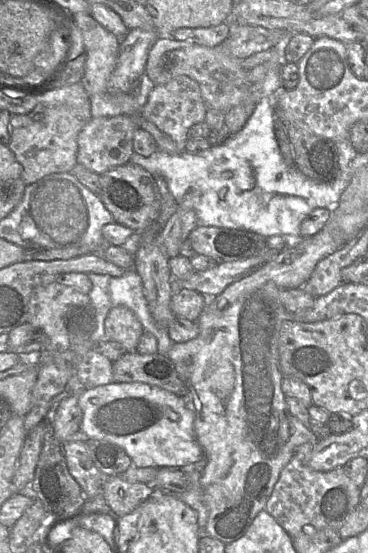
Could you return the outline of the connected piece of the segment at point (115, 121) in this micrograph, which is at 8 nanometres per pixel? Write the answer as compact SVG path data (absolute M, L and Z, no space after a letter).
M130 115L92 117L77 138L77 162L98 175L128 163L134 152L133 135L138 127L136 117Z

